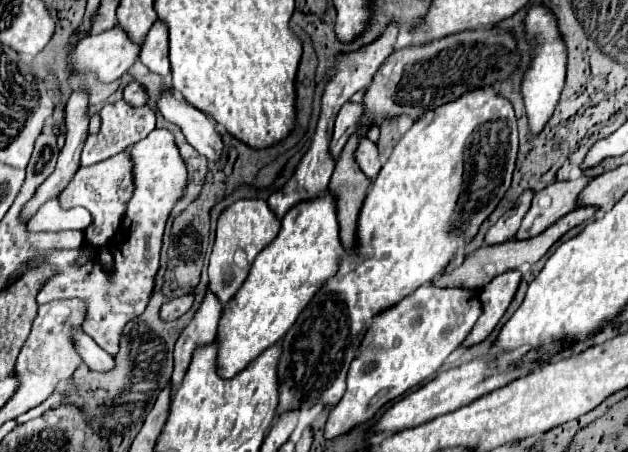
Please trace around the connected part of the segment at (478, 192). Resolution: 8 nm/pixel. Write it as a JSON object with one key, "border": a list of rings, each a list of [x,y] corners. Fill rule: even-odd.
{"border":[[[483,86],[483,88],[467,90],[467,94],[461,94],[459,100],[447,102],[447,104],[435,108],[435,110],[429,110],[419,120],[413,122],[413,126],[405,132],[405,136],[395,144],[389,160],[385,162],[385,166],[381,168],[381,172],[377,174],[377,178],[373,180],[373,184],[371,184],[371,188],[367,192],[365,204],[363,204],[361,214],[359,214],[359,224],[357,224],[359,250],[355,250],[353,254],[347,254],[341,260],[337,274],[323,284],[323,288],[315,294],[315,298],[311,300],[311,304],[303,310],[303,314],[299,316],[299,320],[295,322],[295,326],[283,336],[283,354],[281,354],[279,368],[277,368],[279,370],[279,408],[277,408],[277,414],[285,412],[285,410],[291,410],[291,408],[313,406],[317,402],[323,402],[325,406],[333,408],[341,400],[341,396],[345,392],[345,376],[347,376],[349,364],[351,364],[351,360],[355,356],[357,344],[361,342],[365,330],[371,324],[371,318],[379,310],[385,310],[387,306],[397,304],[401,298],[405,298],[407,294],[411,294],[419,286],[429,284],[433,278],[437,278],[447,268],[447,264],[453,260],[453,256],[455,256],[457,248],[461,246],[461,242],[467,242],[469,238],[473,238],[477,234],[481,222],[495,210],[495,206],[503,198],[505,190],[511,184],[511,174],[513,174],[513,168],[515,168],[515,158],[517,158],[517,118],[515,118],[515,112],[513,112],[513,104],[505,96],[501,96],[495,86]],[[469,194],[471,194],[471,204],[461,204],[461,198],[469,196]]]}

